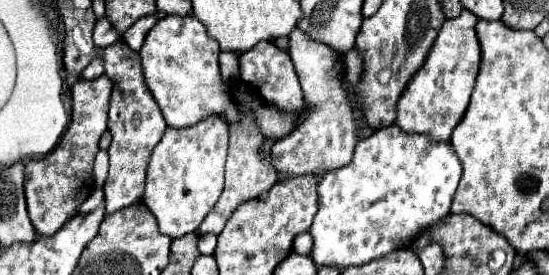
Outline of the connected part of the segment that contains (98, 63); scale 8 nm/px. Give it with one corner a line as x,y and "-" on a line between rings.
100,52
92,58
92,62
88,64
88,68
84,70
84,76
82,78
86,78
86,80
94,80
94,78
98,78
98,76
102,76
104,74
104,60
102,60
102,56
100,56

